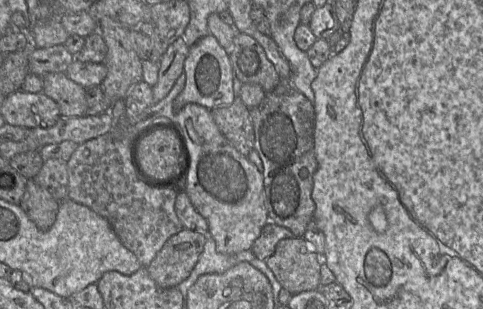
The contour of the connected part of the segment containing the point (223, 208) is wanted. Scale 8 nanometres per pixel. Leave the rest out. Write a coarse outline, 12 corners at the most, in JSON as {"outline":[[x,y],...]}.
{"outline":[[170,92],[108,135],[156,123],[184,135],[186,193],[222,254],[251,250],[268,222],[263,174],[211,111]]}

